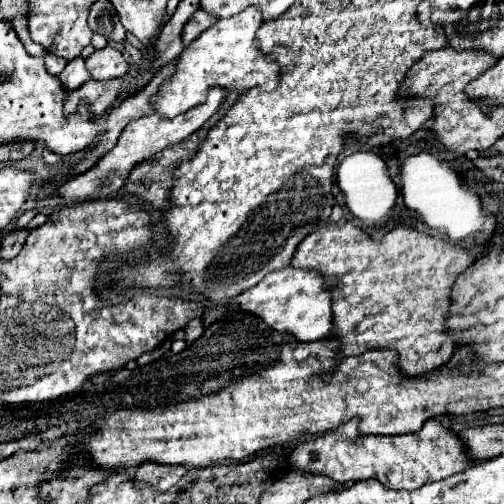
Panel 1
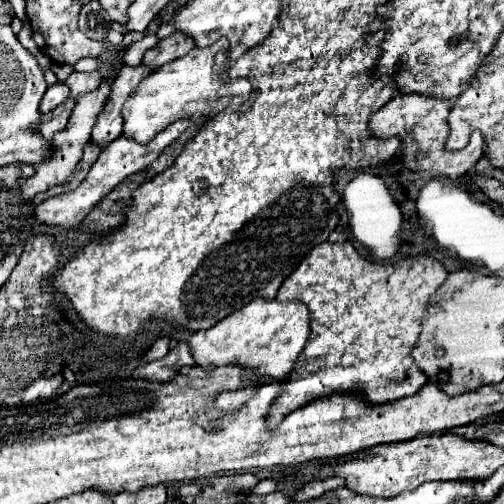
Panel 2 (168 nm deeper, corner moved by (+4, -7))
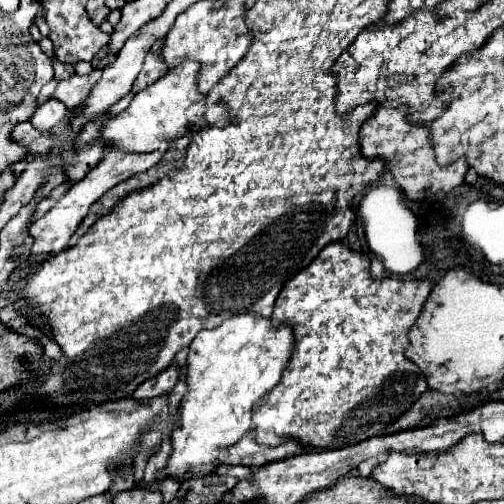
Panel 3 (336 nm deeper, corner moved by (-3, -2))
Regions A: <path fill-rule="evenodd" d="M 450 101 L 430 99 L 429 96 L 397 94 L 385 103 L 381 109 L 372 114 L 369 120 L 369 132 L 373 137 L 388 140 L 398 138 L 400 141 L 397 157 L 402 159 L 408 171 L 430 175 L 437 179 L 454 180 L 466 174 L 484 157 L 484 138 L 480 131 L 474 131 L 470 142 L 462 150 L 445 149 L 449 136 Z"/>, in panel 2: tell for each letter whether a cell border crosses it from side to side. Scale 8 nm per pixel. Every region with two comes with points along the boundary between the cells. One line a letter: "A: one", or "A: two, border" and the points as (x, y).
A: one

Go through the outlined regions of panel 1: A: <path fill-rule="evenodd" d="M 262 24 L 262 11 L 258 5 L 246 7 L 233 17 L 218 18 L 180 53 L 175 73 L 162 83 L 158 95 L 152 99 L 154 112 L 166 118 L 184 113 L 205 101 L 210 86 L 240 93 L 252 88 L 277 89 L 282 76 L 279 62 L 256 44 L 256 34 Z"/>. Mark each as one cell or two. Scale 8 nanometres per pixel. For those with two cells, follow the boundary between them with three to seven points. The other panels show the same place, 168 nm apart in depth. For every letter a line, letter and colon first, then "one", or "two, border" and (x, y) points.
A: one

